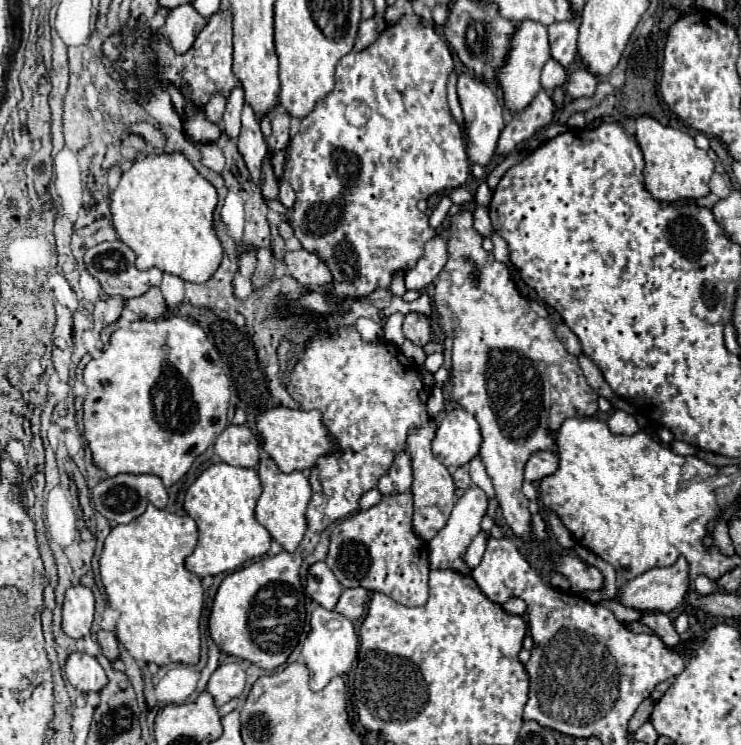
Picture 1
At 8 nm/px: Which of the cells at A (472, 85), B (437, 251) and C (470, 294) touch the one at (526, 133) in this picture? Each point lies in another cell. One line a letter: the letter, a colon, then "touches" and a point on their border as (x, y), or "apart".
A: touches (499, 136)
B: apart
C: apart

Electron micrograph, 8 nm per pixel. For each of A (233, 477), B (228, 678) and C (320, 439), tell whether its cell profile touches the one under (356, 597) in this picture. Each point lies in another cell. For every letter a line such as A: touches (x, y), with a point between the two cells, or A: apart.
A: apart
B: apart
C: apart

